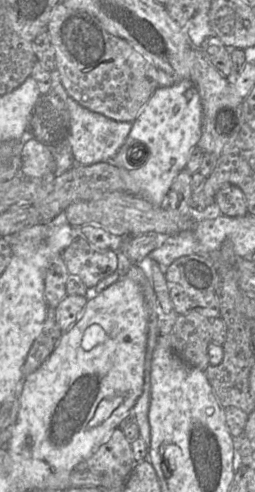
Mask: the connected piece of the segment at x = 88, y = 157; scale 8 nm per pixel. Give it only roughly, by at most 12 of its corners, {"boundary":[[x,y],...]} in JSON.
{"boundary":[[50,74],[51,92],[69,114],[66,140],[75,163],[110,162],[132,122],[81,106]]}

